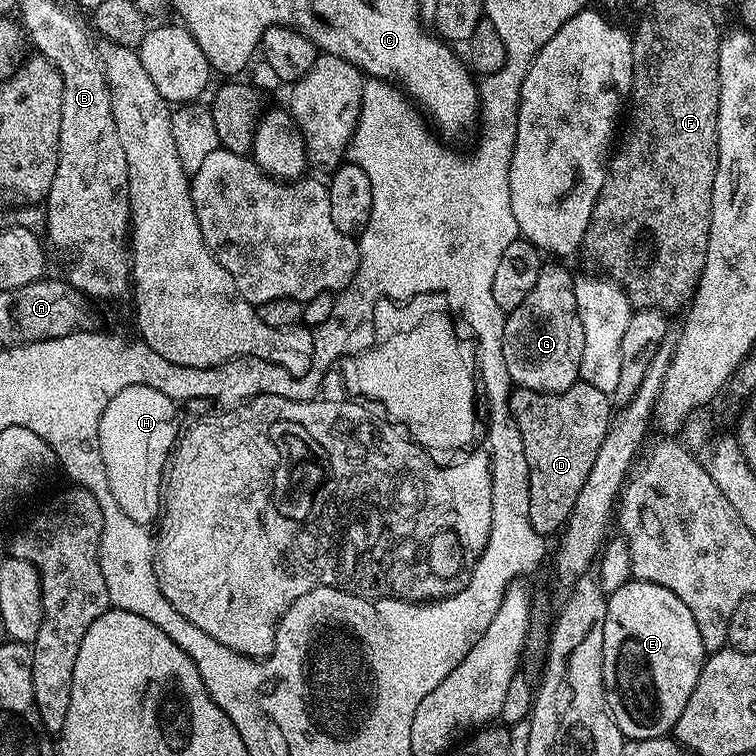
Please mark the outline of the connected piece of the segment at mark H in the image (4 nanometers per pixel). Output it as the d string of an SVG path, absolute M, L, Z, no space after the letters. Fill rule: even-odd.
M126 386L110 398L98 422L96 446L102 454L102 464L114 502L118 502L118 506L122 506L134 522L145 526L155 525L162 512L162 485L182 432L176 421L176 408L177 401L162 394L162 390L154 390L154 386Z

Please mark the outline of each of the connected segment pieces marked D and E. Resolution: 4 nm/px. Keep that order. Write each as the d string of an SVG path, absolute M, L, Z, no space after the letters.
M577 382L566 390L553 393L513 387L512 395L508 398L508 409L512 421L518 426L522 450L526 450L526 466L530 466L530 526L539 536L555 537L570 518L578 493L582 491L582 485L594 467L594 458L598 458L602 438L606 438L614 419L614 405L609 393L598 390L595 386Z
M629 580L614 590L607 602L602 678L608 712L628 740L667 737L690 702L706 659L698 622L678 594L645 580Z

